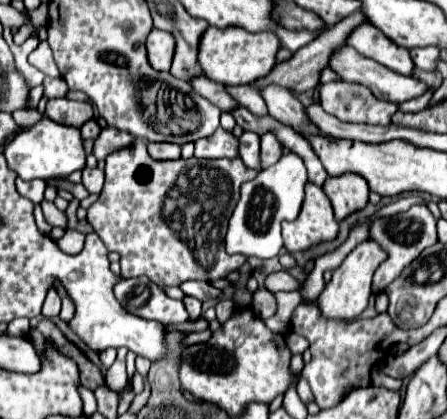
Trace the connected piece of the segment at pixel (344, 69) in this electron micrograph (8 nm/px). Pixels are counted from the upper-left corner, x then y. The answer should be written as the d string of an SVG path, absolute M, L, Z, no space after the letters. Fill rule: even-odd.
M350 46L334 52L330 60L330 68L336 70L346 82L362 84L370 88L370 92L380 100L388 100L396 104L418 98L428 90L428 86L422 80L390 72L390 68L360 56Z

